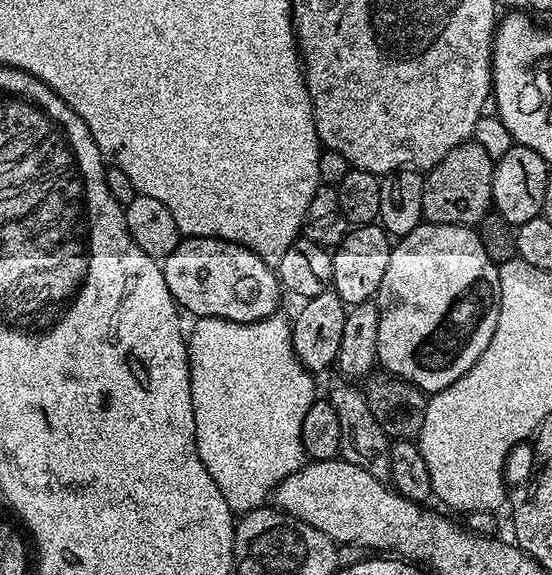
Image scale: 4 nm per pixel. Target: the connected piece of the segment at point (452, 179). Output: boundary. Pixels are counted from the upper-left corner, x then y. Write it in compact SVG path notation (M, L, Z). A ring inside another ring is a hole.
M475 141L456 145L424 175L422 218L428 223L473 228L492 211L495 156Z

